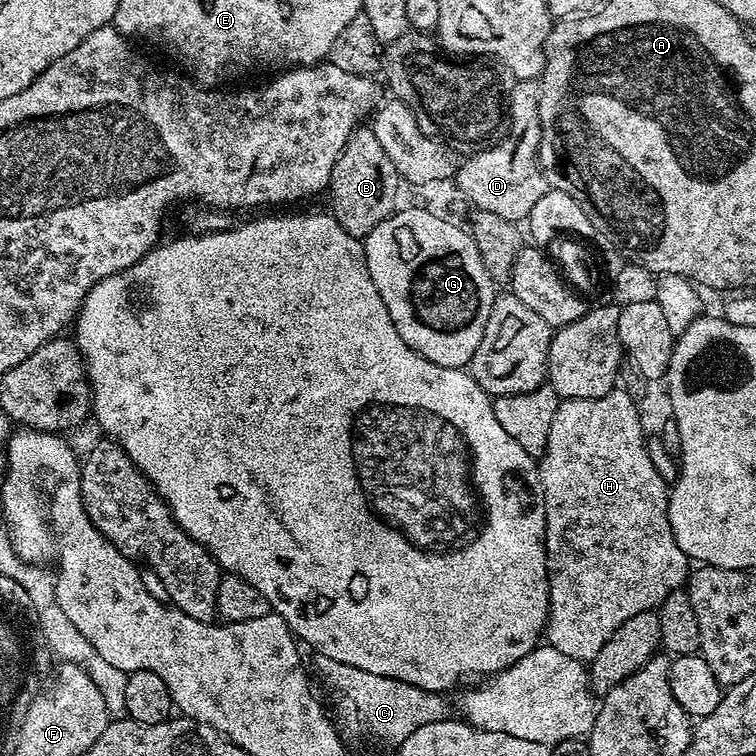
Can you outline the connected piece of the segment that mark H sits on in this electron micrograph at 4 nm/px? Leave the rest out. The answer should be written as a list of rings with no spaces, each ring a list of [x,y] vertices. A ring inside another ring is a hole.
[[[614,390],[602,398],[586,398],[585,400],[561,400],[558,414],[554,414],[554,422],[550,425],[550,438],[546,442],[546,450],[539,457],[540,481],[546,502],[546,566],[548,567],[548,622],[546,625],[546,642],[554,650],[562,650],[562,654],[570,654],[570,658],[581,662],[591,662],[606,646],[610,634],[626,622],[626,618],[634,618],[634,614],[651,612],[659,609],[660,604],[672,592],[677,591],[687,581],[690,561],[685,552],[678,546],[672,533],[668,517],[669,485],[654,470],[654,462],[650,462],[646,431],[640,425],[640,412],[637,401],[630,398],[623,390]]]

